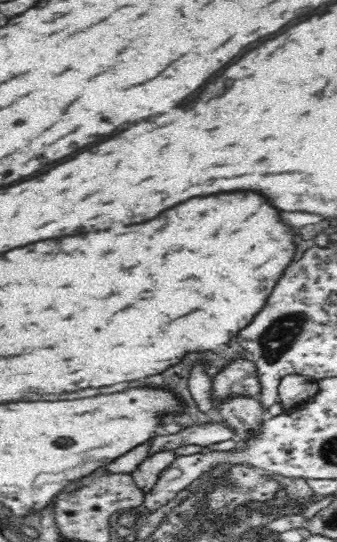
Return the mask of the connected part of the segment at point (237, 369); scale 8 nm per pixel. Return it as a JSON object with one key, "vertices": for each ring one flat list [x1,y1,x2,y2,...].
{"vertices":[[243,354,232,358,212,378,213,400,220,402,230,396,254,396,260,394,260,381,255,362]]}

